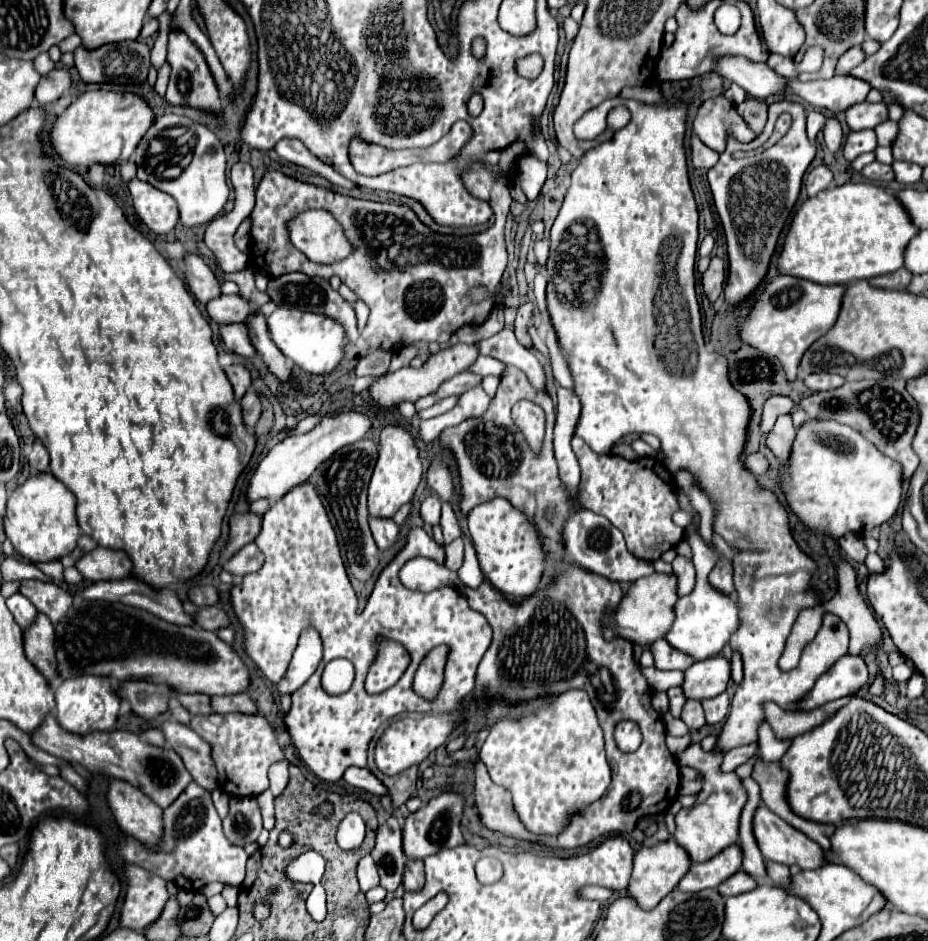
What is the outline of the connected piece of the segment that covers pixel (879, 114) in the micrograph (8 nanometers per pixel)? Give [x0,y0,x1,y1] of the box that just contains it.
[846,103,888,131]

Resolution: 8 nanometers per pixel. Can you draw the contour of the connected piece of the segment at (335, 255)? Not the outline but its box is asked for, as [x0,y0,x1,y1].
[288,209,354,265]

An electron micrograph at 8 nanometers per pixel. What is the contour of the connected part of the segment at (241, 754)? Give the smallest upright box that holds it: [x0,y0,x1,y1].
[190,713,284,797]

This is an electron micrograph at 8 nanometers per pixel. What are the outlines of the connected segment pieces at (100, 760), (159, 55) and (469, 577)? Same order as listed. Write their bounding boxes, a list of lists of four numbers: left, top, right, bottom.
[[28,713,192,809],[152,37,166,69],[458,535,484,589]]

